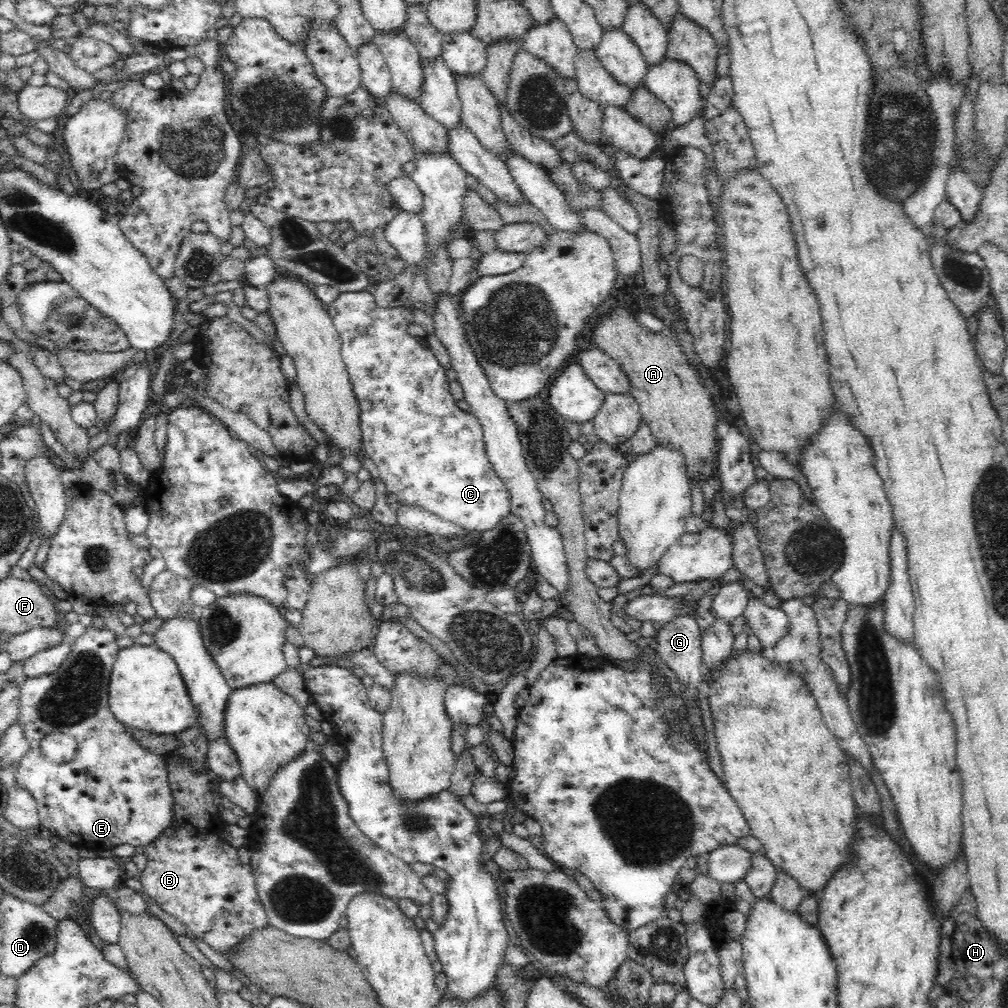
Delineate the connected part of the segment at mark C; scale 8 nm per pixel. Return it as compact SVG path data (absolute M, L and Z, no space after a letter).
M352 291L340 293L336 300L326 306L326 309L332 317L334 326L341 338L341 357L346 363L346 370L350 381L352 381L356 401L360 405L360 433L362 433L364 451L366 451L366 456L372 458L375 462L379 470L379 477L386 485L387 492L395 494L400 504L420 506L429 513L435 514L438 518L461 526L467 531L478 530L478 532L484 532L484 530L492 530L500 520L504 520L511 513L511 498L507 486L496 474L492 463L488 460L482 425L472 414L460 410L456 405L456 400L450 393L450 381L446 377L446 369L440 365L426 340L412 337L406 333L406 328L414 323L414 308L404 308L402 305L394 308L382 308L376 305L374 295L370 291Z

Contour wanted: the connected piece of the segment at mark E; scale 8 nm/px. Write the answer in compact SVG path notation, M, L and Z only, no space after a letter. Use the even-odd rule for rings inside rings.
M88 627L81 638L73 640L70 655L56 672L42 678L27 678L20 685L17 721L23 726L23 735L28 738L30 750L20 758L14 772L15 784L27 790L35 800L41 827L80 848L106 854L120 844L141 848L156 840L160 832L170 826L174 806L166 756L140 747L140 743L136 743L127 731L127 726L118 722L110 712L110 677L120 653L116 641L114 632ZM52 732L70 734L76 739L78 751L71 762L57 764L42 754L41 740Z

